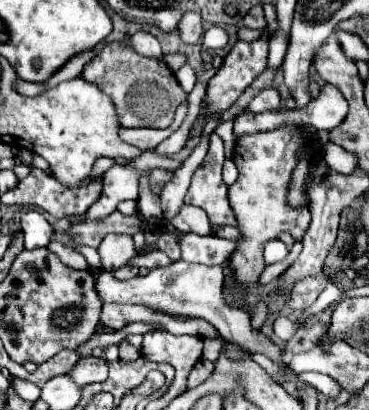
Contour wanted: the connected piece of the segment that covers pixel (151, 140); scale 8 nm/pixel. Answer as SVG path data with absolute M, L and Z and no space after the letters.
M185 106L179 108L177 120L171 124L169 130L147 130L147 128L145 128L145 130L143 130L143 128L127 130L127 128L121 128L121 138L123 138L125 142L137 146L139 150L153 150L153 148L157 148L165 138L169 138L169 136L181 126L185 114L187 114L187 108L185 108Z

